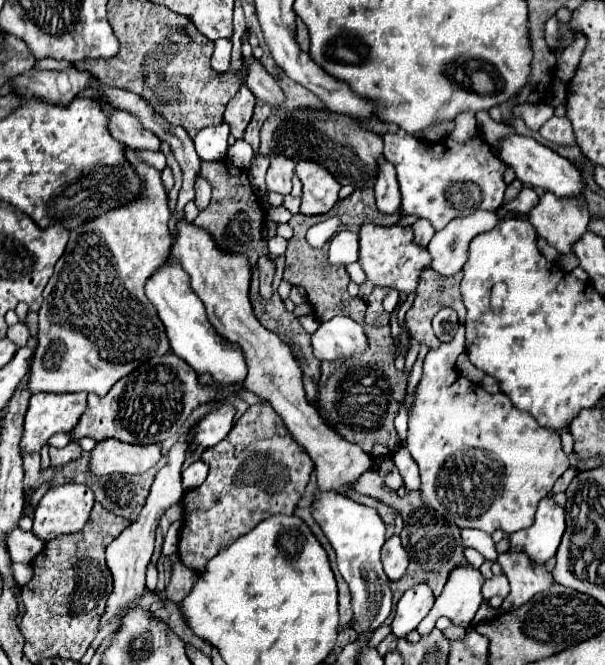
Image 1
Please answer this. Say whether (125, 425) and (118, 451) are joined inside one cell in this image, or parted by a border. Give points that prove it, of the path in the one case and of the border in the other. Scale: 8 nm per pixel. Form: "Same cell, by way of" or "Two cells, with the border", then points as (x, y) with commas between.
Two cells, with the border (97, 443), (100, 443), (101, 441), (110, 438), (119, 440), (120, 442), (137, 445), (160, 443)

